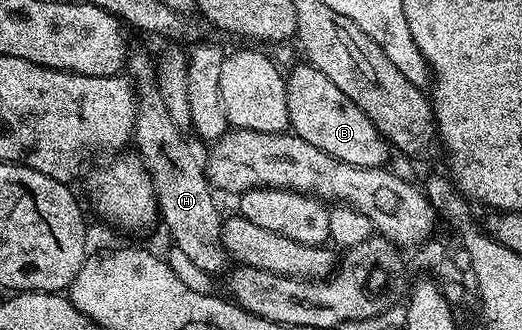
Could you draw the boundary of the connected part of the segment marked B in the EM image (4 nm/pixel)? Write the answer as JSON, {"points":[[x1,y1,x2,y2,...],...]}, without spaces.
{"points":[[294,65,294,70,288,71,285,80,289,130,307,140,307,144,315,144,315,148,327,152,327,156,335,156,335,160,343,160,359,168,385,166,385,157,391,154,391,147,375,124,371,124,369,117,347,96,343,96,343,92,339,92,339,88,319,72,319,68,300,65]]}

